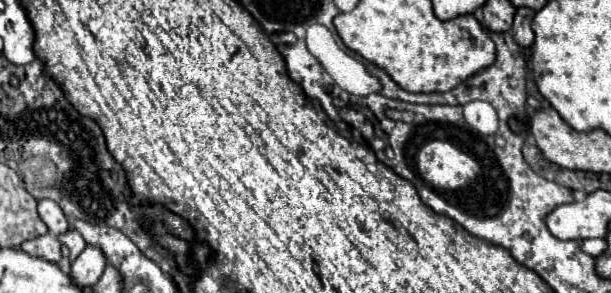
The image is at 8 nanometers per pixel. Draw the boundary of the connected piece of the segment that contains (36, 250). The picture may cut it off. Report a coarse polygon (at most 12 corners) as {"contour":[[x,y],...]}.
{"contour":[[51,234],[25,240],[21,250],[45,256],[53,264],[61,260],[61,242]]}

